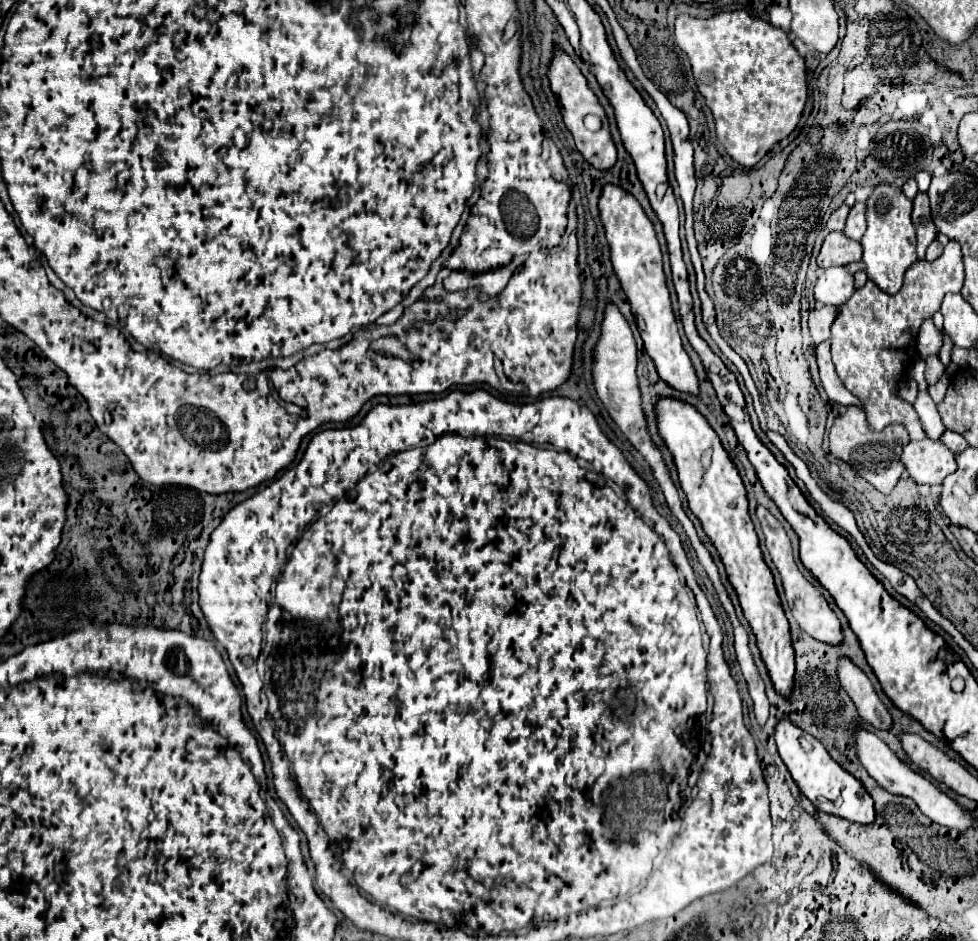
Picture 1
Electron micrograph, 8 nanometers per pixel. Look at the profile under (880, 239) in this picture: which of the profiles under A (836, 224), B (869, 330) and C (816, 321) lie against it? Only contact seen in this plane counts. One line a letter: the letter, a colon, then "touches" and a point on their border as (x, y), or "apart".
A: apart
B: touches (901, 284)
C: apart

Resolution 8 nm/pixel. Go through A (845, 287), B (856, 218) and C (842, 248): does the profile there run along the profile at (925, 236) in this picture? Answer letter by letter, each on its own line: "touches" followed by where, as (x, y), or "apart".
A: apart
B: apart
C: apart

